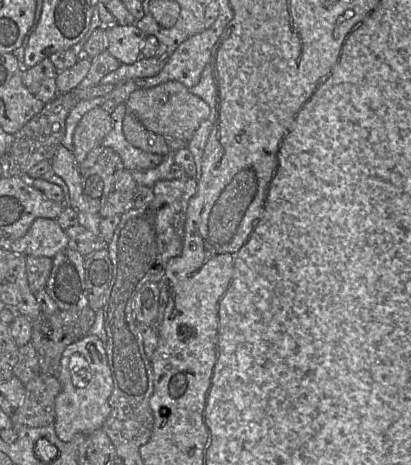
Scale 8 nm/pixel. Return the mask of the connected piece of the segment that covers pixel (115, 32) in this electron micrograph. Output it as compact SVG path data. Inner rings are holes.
M135 24L105 28L106 51L122 64L132 64L141 57L141 47L147 36Z

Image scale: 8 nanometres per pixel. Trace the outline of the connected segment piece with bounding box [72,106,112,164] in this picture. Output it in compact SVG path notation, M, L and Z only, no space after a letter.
M100 106L85 113L77 124L73 136L74 149L72 153L76 163L81 163L90 151L101 145L111 129L111 116Z

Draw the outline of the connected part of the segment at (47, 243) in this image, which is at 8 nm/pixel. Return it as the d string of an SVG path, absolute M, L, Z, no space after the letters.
M37 218L27 233L8 244L10 250L25 256L53 258L68 247L69 237L57 223L50 218Z

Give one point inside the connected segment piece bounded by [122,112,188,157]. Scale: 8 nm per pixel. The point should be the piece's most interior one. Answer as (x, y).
(136, 134)

